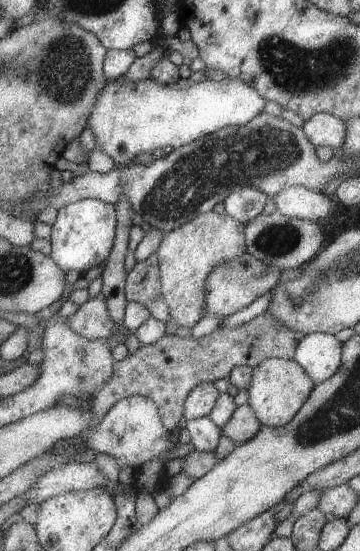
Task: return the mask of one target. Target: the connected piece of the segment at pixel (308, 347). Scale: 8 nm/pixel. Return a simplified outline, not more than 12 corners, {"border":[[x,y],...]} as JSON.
{"border":[[308,333],[293,359],[316,384],[338,370],[336,335]]}

